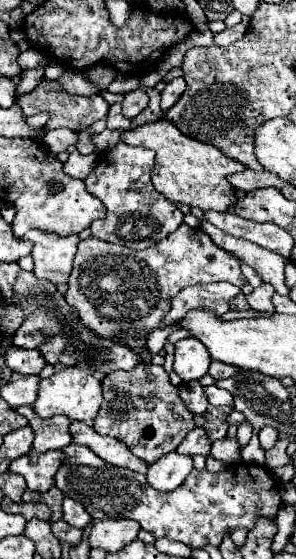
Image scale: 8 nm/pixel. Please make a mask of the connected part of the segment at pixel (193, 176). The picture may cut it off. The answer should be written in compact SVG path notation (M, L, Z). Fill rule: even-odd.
M158 119L154 123L144 123L136 129L126 131L124 143L132 147L152 149L156 153L156 165L152 169L152 183L158 193L174 203L186 203L190 207L198 207L202 211L226 211L234 201L234 189L228 183L226 175L244 171L246 167L238 161L230 161L220 149L214 145L196 141L178 131L178 127L170 121Z

